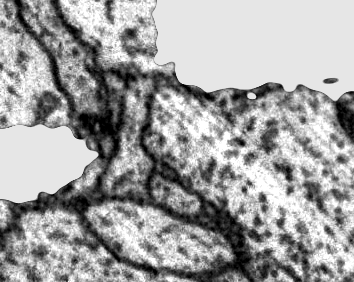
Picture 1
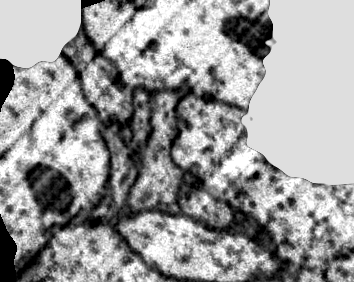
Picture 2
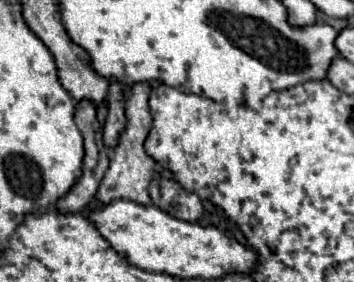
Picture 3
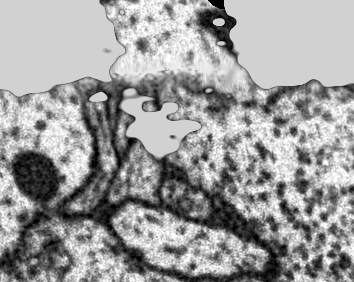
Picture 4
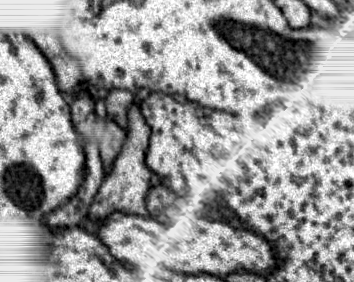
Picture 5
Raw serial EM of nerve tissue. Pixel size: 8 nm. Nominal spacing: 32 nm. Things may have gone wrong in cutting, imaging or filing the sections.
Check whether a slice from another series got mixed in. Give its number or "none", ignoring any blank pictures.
none

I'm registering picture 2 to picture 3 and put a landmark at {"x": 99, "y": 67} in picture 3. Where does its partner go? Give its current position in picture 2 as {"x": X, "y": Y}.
{"x": 124, "y": 79}

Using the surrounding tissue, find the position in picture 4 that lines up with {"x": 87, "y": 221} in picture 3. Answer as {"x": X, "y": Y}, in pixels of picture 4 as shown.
{"x": 97, "y": 219}

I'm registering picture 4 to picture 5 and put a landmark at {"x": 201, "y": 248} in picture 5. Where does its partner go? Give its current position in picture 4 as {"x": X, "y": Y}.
{"x": 206, "y": 253}

